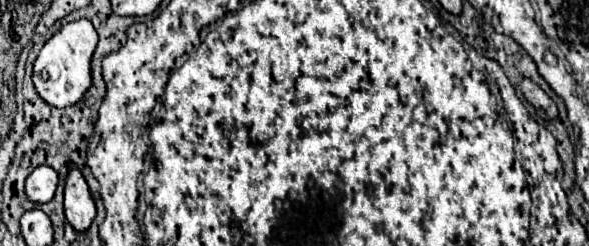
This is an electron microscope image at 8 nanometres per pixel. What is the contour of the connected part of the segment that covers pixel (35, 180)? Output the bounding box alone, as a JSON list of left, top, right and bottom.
[25,166,59,204]

